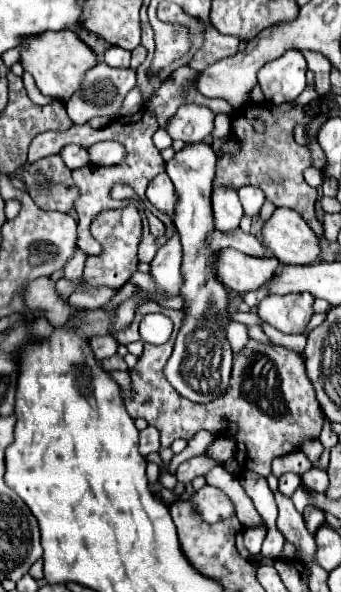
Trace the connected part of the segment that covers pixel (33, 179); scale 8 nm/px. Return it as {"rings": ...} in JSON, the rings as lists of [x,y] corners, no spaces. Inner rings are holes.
{"rings":[[[50,155],[26,165],[22,179],[28,187],[28,195],[40,209],[68,213],[74,207],[78,189],[72,181],[72,171],[64,165],[60,155]]]}

